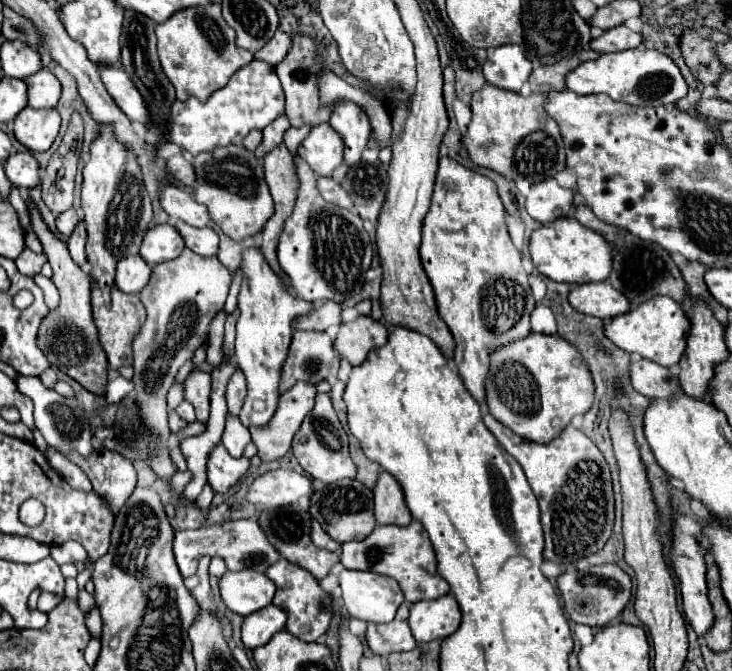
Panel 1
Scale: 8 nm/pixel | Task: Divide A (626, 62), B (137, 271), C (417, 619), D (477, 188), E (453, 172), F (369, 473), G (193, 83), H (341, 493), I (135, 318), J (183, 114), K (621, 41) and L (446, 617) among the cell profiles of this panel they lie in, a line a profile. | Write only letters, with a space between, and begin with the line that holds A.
A
B
C L
D E
F
G
H
I
J
K

